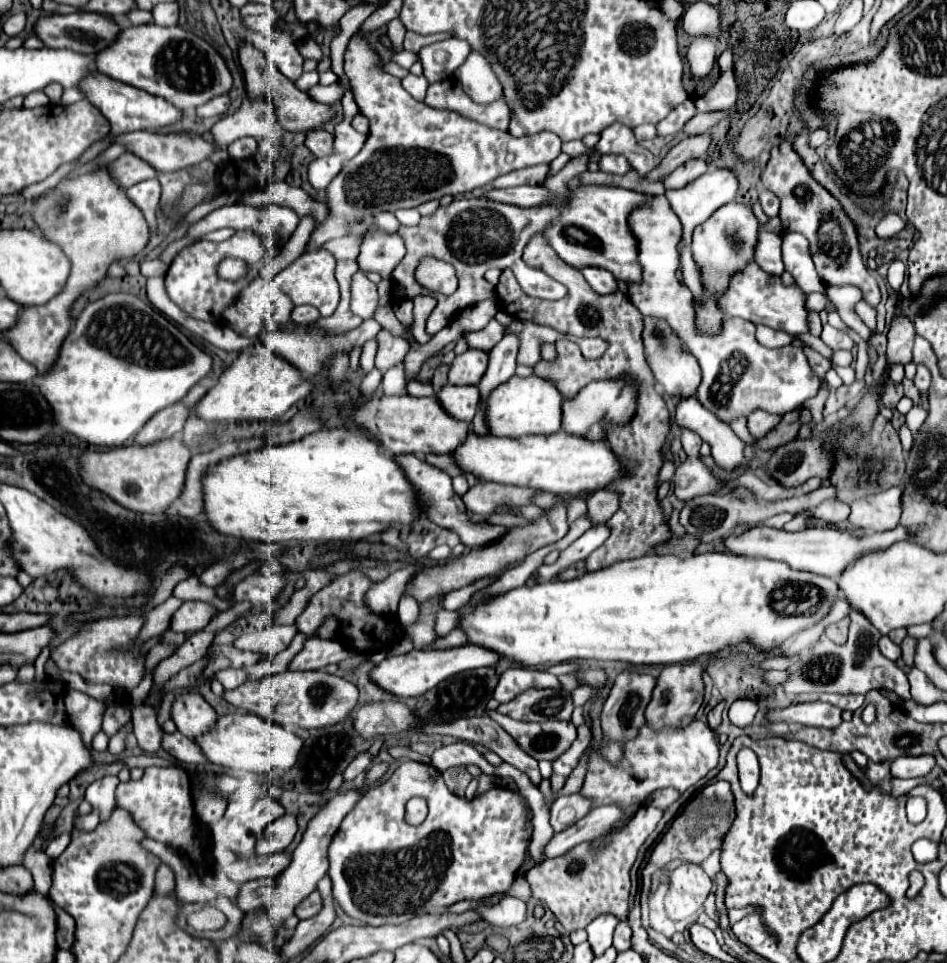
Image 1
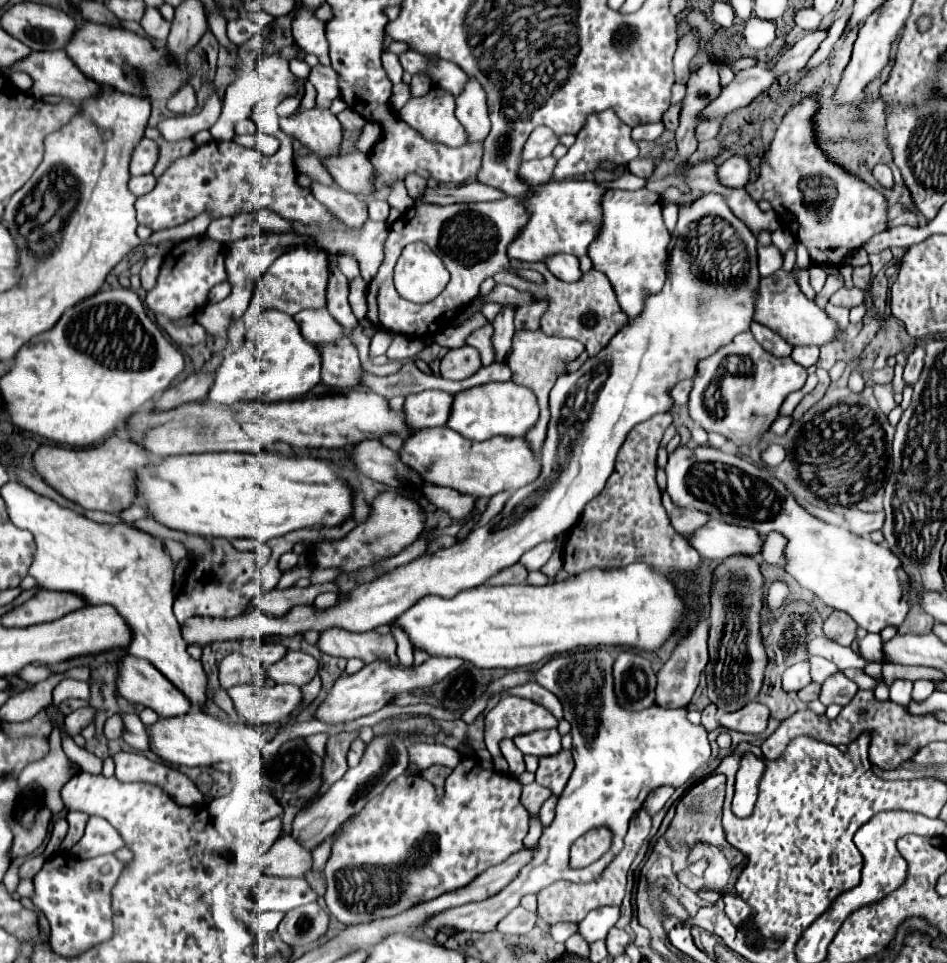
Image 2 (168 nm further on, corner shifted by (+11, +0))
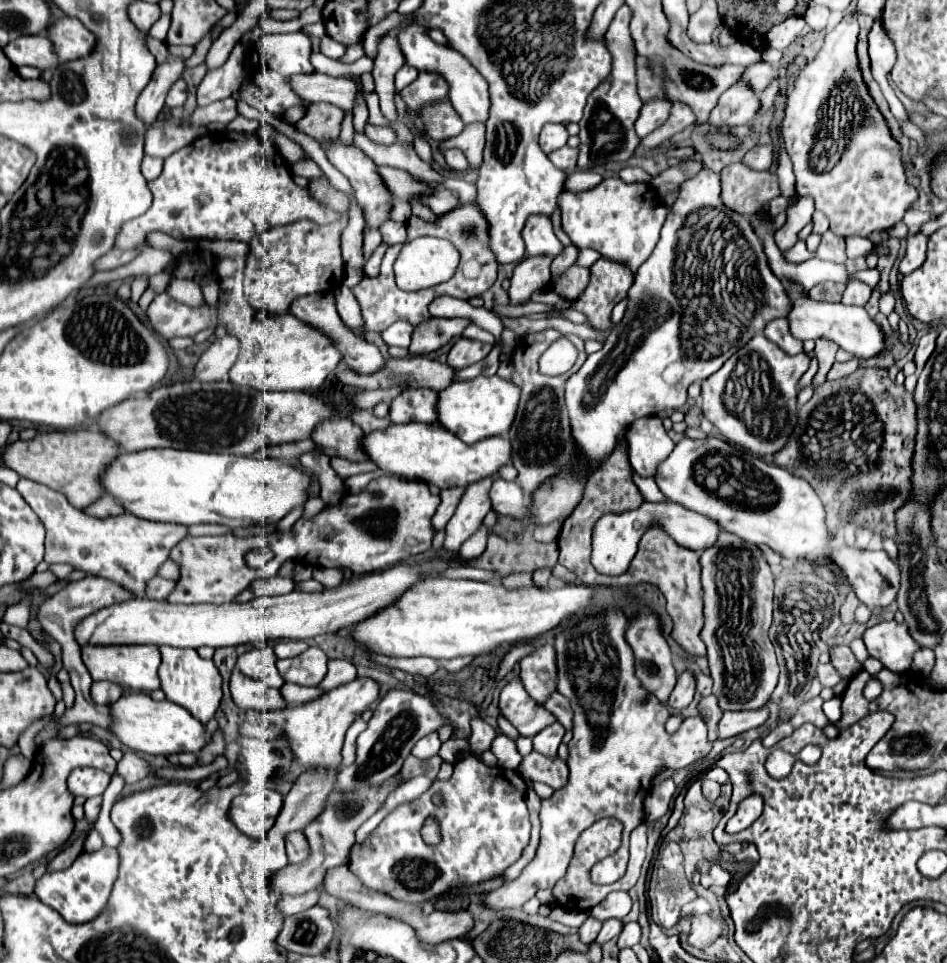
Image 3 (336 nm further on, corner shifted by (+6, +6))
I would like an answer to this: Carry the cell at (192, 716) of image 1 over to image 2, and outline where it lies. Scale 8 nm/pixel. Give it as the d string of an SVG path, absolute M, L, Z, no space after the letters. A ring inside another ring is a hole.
M125 655L119 663L117 669L117 693L121 697L125 697L131 703L141 703L145 707L151 707L157 711L159 717L175 717L175 715L185 715L191 709L191 703L187 703L187 699L181 695L181 691L169 681L165 679L151 663L147 663L145 659L133 657L133 655Z

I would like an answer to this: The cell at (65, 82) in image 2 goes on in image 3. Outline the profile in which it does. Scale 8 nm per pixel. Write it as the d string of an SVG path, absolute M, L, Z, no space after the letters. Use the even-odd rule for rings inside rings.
M46 35L36 37L18 37L4 47L6 57L14 63L14 67L36 67L40 71L52 71L58 65L58 57L52 41Z

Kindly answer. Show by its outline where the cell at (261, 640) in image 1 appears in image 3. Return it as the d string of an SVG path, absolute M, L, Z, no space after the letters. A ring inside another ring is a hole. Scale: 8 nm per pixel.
M280 641L274 645L274 653L278 659L286 659L286 657L296 657L298 653L306 651L308 645L304 641Z

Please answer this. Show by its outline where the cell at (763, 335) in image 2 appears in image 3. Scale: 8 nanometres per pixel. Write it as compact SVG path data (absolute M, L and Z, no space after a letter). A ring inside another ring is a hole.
M784 317L776 319L776 321L770 321L766 327L764 327L764 335L776 343L784 353L788 355L796 355L802 351L802 343L798 339L794 339L788 331L788 321Z

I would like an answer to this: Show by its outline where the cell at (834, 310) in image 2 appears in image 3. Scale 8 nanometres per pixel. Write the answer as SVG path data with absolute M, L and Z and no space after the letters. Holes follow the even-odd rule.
M852 281L846 285L846 291L842 295L842 303L866 305L870 295L872 295L872 287L868 287L866 283L860 283L860 281Z

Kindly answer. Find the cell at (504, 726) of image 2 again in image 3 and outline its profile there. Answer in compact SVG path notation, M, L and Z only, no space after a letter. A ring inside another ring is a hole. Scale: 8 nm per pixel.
M518 679L510 681L502 689L500 715L508 719L522 737L534 737L538 731L556 721L556 717L548 709L532 701L532 697L526 693L526 689Z

